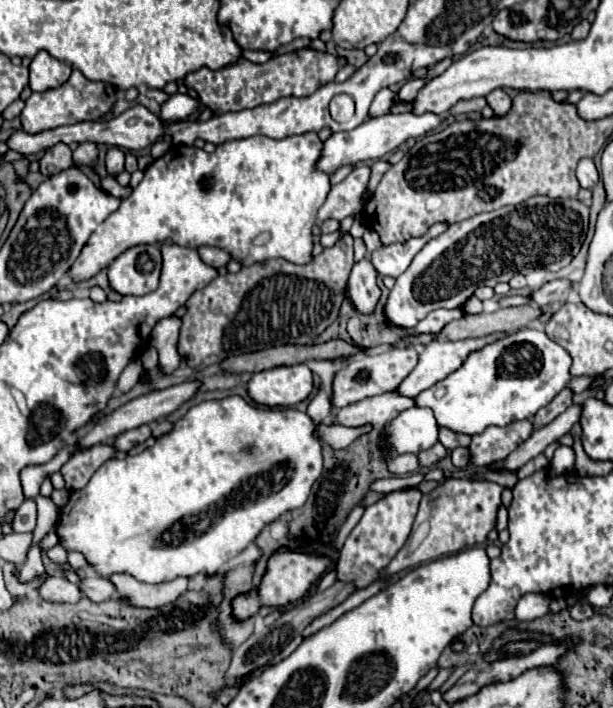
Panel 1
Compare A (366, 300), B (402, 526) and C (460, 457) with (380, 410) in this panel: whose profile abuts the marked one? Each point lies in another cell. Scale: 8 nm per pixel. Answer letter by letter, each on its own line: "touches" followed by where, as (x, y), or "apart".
A: apart
B: apart
C: apart

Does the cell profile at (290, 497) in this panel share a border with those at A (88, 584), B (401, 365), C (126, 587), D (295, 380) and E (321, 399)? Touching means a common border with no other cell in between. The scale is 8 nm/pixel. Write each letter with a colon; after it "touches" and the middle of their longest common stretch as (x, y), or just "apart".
A: touches (97, 573)
B: apart
C: touches (141, 581)
D: touches (275, 407)
E: touches (310, 417)

